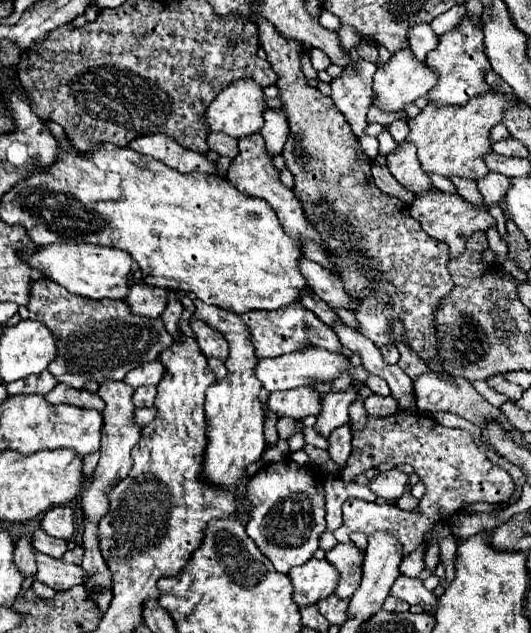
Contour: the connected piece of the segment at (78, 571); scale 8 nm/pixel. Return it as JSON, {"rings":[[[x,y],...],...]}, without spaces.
{"rings":[[[36,551],[36,567],[36,579],[56,591],[66,591],[84,583],[84,571],[80,565],[68,565],[62,559],[52,559],[40,551]]]}

